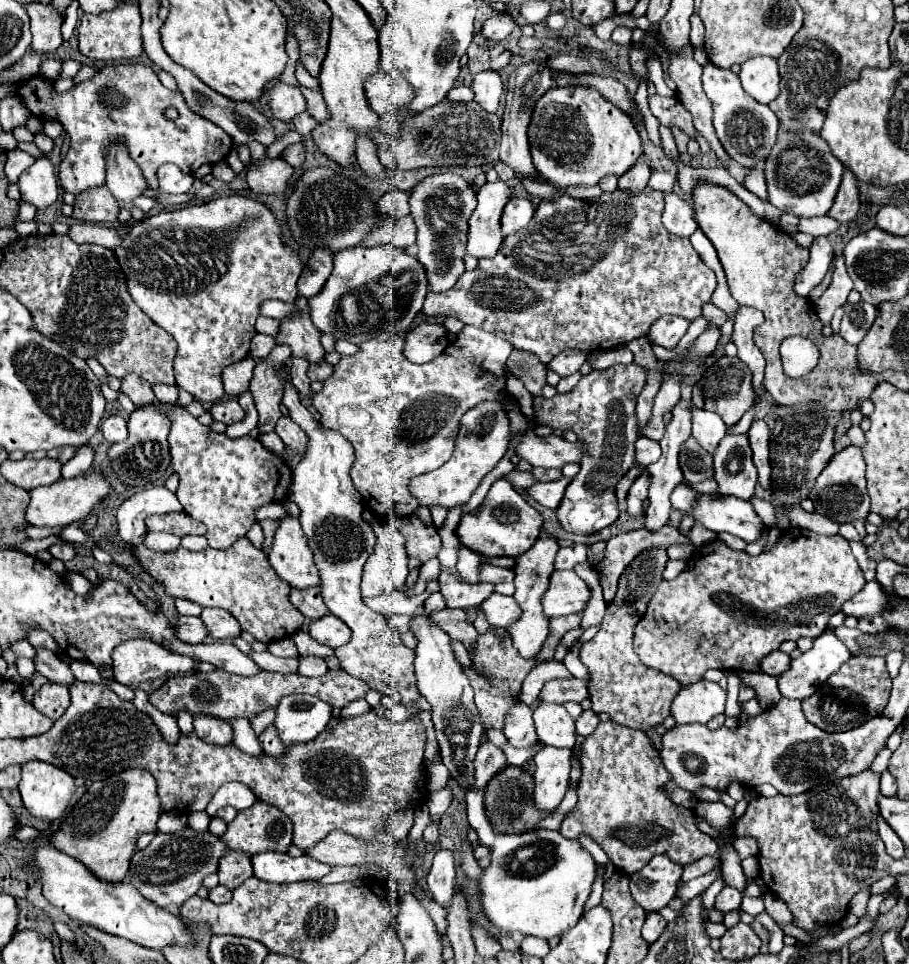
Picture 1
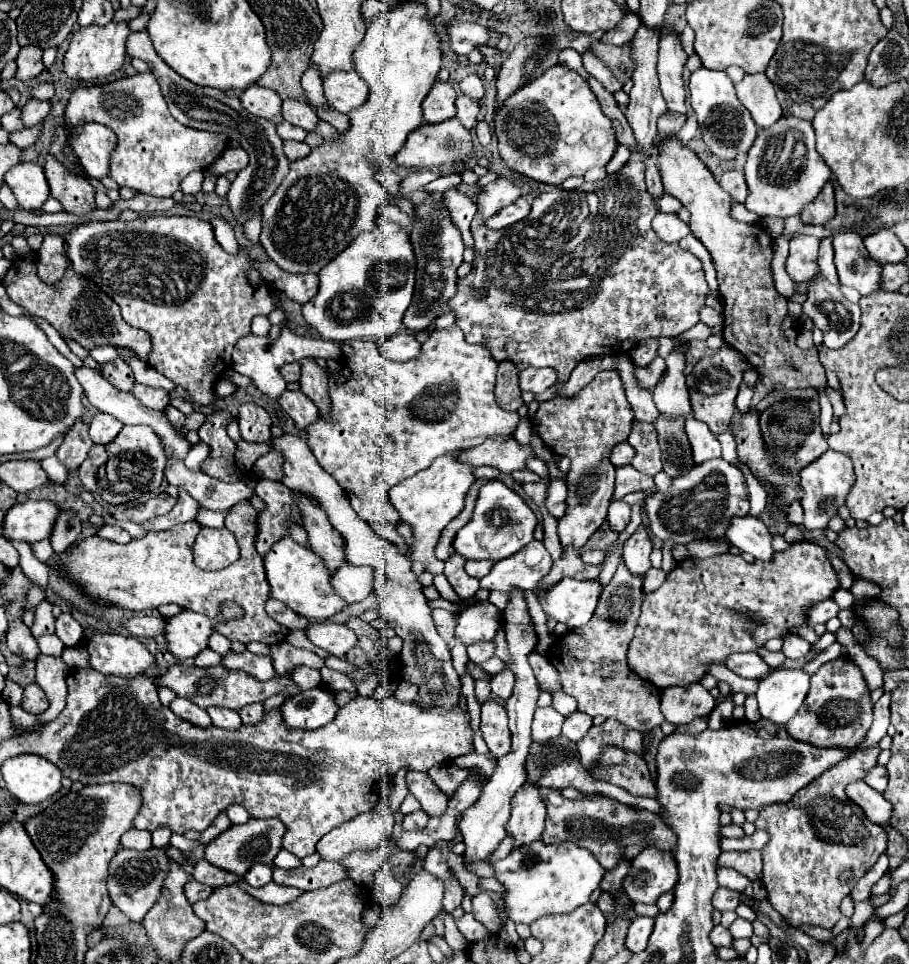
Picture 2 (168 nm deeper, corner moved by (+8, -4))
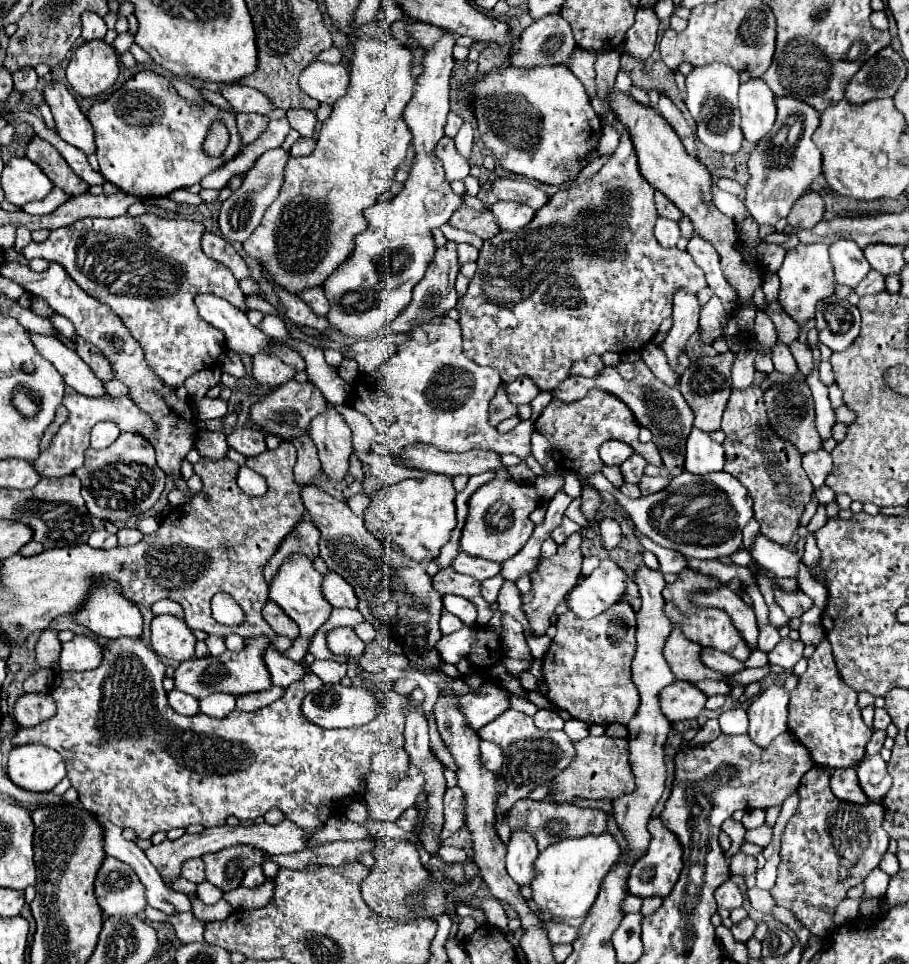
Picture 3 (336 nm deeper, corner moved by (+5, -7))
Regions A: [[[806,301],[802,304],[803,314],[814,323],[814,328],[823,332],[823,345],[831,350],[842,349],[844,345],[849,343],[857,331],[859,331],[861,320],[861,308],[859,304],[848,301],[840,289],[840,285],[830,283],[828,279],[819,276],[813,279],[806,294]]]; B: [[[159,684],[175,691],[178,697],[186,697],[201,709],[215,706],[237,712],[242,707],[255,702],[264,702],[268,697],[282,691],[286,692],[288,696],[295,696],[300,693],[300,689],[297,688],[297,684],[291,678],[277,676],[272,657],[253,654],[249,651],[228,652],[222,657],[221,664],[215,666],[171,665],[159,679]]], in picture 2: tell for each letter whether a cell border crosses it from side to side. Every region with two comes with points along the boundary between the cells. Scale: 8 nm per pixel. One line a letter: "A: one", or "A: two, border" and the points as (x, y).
A: one
B: two, border (221, 664), (228, 668), (247, 672), (259, 680), (268, 680), (276, 676)

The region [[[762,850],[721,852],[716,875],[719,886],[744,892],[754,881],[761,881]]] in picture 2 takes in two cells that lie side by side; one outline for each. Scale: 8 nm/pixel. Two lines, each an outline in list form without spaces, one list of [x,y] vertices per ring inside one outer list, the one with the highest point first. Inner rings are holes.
[[[753,849],[750,851],[730,851],[721,852],[718,860],[718,866],[725,866],[735,869],[745,875],[749,881],[761,881],[763,868],[762,850]]]
[[[718,866],[716,875],[719,886],[730,887],[741,892],[744,892],[752,883],[745,875],[741,875],[741,873],[730,867]]]

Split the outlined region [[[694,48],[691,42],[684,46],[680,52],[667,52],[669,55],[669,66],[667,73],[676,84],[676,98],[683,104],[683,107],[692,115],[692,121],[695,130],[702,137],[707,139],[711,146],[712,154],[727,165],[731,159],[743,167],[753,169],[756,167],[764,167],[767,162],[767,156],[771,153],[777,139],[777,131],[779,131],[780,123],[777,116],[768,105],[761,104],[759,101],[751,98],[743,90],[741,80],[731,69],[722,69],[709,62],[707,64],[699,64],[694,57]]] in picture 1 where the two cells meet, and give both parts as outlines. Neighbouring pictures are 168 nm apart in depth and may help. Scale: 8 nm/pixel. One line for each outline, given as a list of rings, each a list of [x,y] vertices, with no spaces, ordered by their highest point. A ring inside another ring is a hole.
[[[689,42],[687,46],[684,46],[680,50],[680,52],[667,52],[667,55],[669,55],[667,73],[669,73],[669,77],[671,77],[677,86],[676,98],[678,98],[680,103],[683,104],[683,107],[685,107],[685,109],[687,109],[692,115],[695,130],[698,131],[702,137],[707,139],[708,144],[711,146],[712,154],[726,166],[731,161],[731,157],[727,151],[725,151],[725,148],[719,141],[719,137],[717,137],[715,126],[713,125],[712,102],[707,98],[707,95],[704,94],[702,87],[701,77],[703,65],[699,64],[693,58],[693,51],[693,44]]]
[[[709,62],[703,65],[702,87],[712,102],[713,125],[719,141],[731,159],[743,167],[764,167],[777,139],[780,123],[768,105],[751,98],[743,90],[741,80],[731,69],[722,69]]]

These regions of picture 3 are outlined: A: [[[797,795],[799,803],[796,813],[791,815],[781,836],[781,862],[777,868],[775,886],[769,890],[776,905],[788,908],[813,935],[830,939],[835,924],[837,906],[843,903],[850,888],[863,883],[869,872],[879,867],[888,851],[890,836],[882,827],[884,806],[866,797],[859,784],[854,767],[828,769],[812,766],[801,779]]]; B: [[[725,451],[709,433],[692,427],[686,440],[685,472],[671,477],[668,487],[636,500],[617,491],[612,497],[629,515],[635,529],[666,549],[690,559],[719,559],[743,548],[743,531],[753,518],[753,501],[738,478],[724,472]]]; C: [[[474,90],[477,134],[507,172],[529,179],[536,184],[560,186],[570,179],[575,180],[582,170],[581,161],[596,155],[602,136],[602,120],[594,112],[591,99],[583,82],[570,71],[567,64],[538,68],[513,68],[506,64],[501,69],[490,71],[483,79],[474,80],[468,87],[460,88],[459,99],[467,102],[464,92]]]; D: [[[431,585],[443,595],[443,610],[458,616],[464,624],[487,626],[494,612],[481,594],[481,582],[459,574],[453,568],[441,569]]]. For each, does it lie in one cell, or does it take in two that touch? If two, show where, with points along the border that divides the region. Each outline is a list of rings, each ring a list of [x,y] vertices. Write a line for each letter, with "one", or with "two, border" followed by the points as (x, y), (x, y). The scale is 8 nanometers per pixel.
A: two, border (832, 770), (829, 785), (831, 791), (838, 798), (863, 804), (870, 801)
B: two, border (723, 469), (700, 474), (685, 471)
C: one
D: two, border (443, 595), (454, 594), (467, 599), (476, 609), (476, 622)

